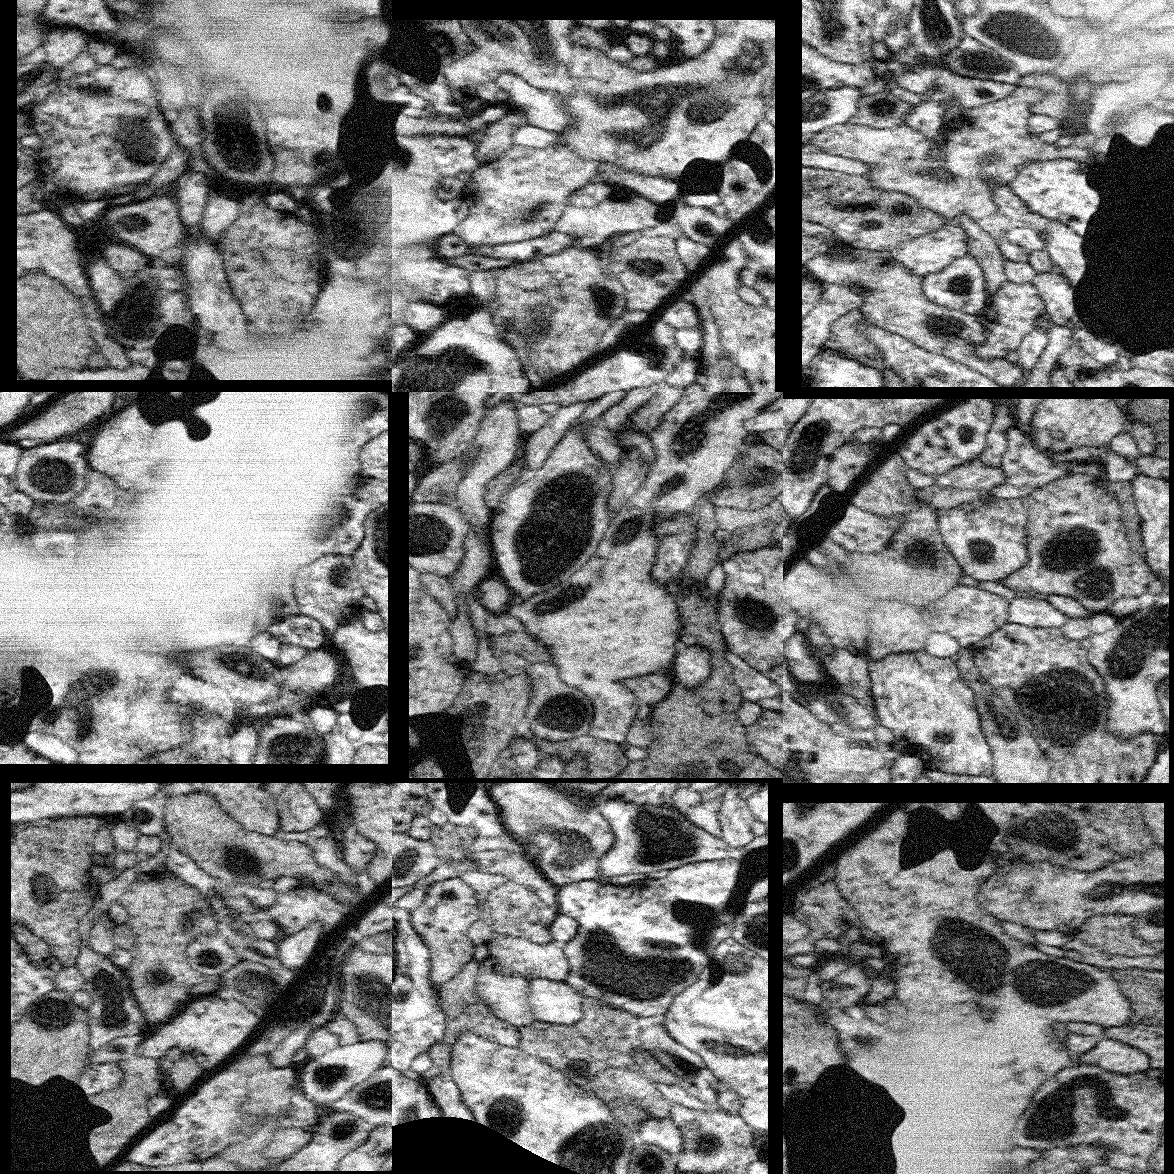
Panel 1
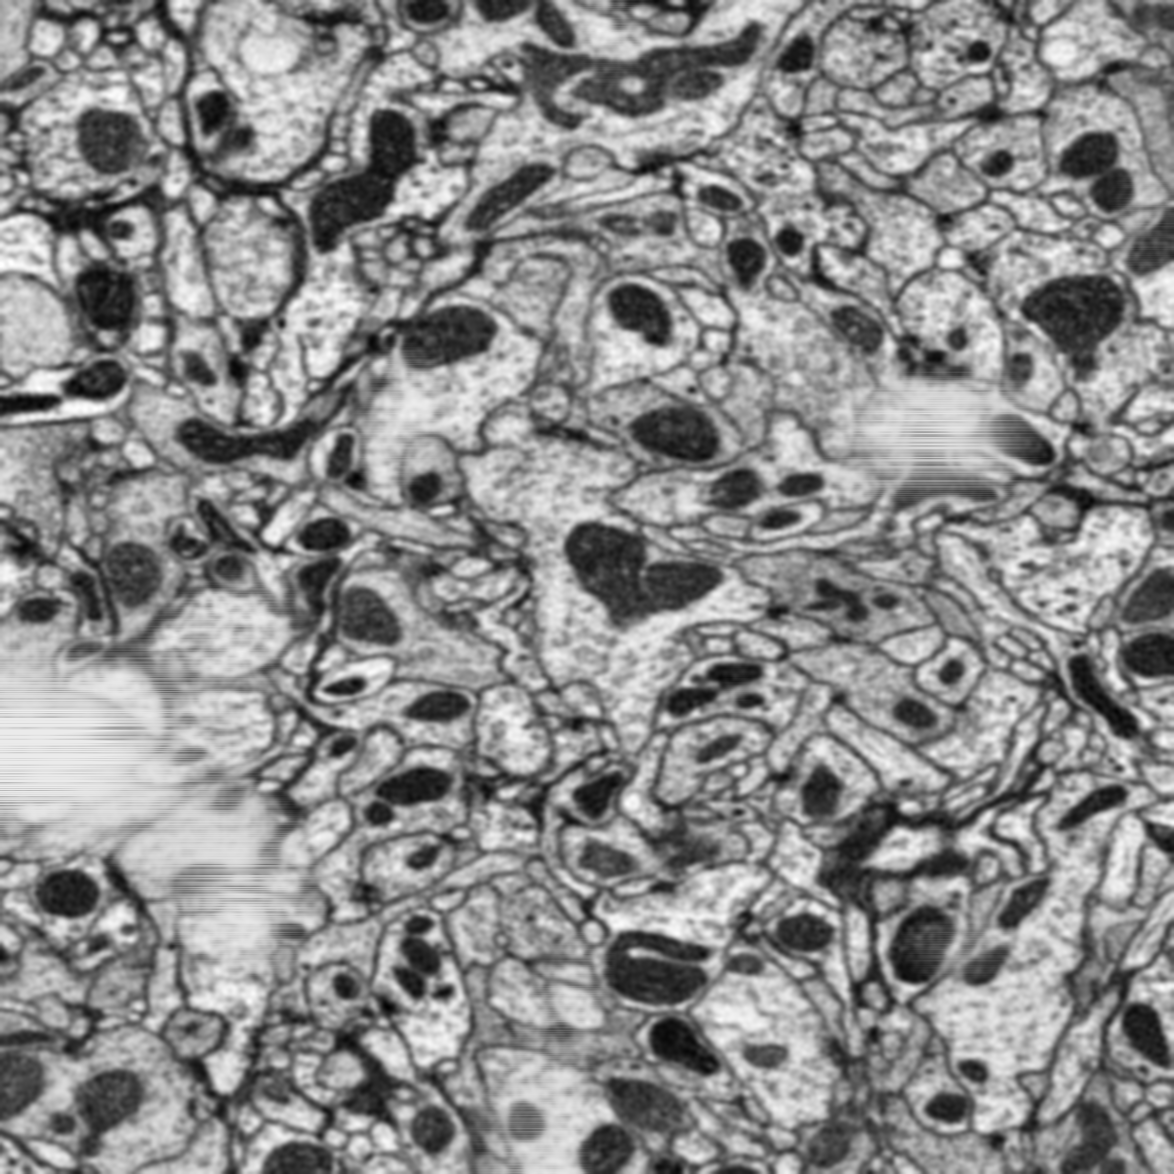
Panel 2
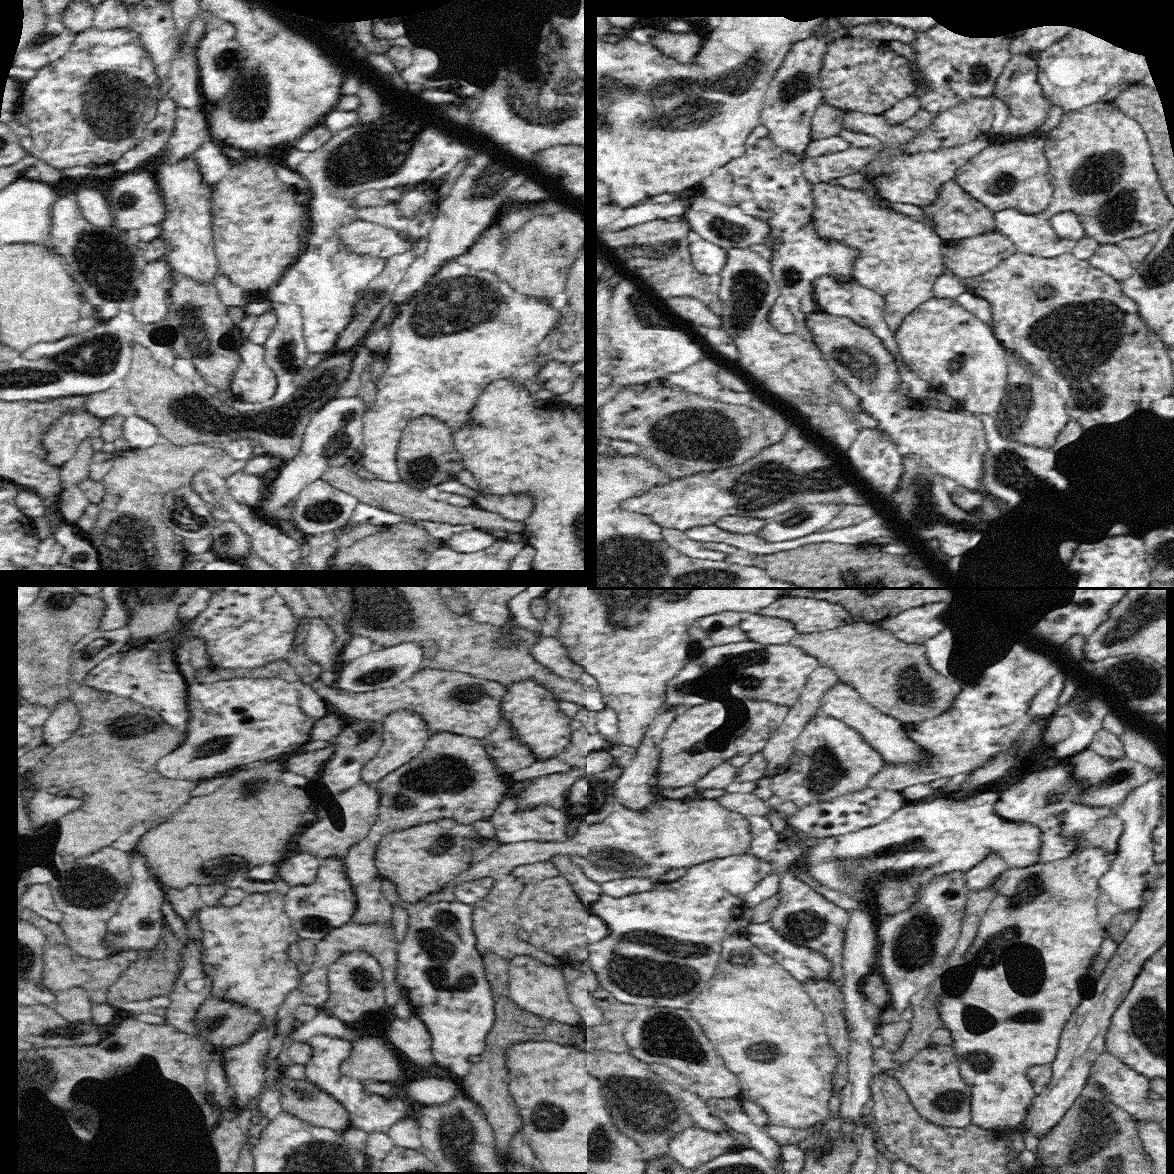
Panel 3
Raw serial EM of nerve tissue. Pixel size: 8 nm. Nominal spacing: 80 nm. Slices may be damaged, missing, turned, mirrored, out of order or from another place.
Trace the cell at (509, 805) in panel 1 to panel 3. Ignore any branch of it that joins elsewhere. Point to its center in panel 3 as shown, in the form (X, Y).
(669, 834)

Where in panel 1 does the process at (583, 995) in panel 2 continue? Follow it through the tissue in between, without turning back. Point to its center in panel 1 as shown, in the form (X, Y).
(553, 1003)

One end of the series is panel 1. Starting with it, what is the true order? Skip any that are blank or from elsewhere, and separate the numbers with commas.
1, 2, 3

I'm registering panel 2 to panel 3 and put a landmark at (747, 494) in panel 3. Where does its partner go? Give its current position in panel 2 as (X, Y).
(725, 493)

